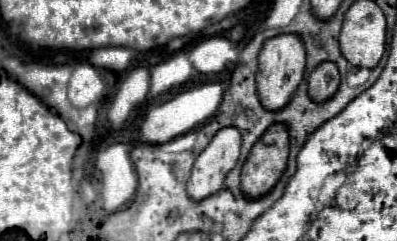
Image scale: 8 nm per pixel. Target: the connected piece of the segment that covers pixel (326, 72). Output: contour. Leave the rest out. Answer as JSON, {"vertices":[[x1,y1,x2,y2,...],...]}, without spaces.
{"vertices":[[320,63,316,71,308,77,308,95,314,103,328,101,340,85,340,73,334,63]]}

